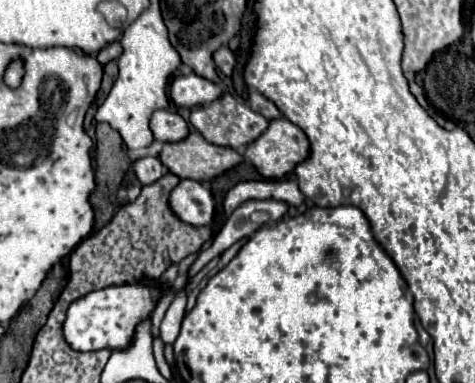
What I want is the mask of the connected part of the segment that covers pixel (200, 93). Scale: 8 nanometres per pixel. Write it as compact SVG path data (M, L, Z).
M195 73L177 75L171 83L171 99L177 107L203 107L221 97L221 87Z

